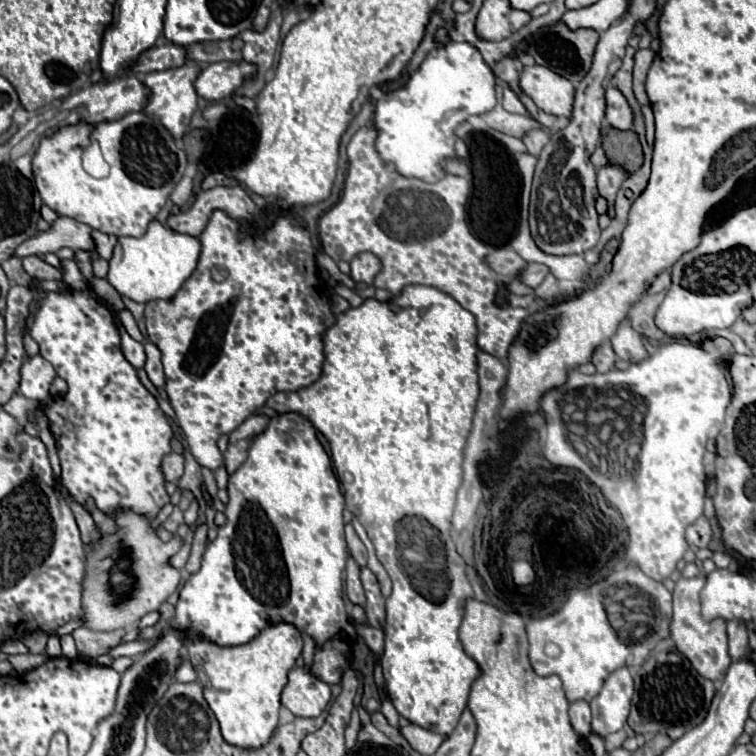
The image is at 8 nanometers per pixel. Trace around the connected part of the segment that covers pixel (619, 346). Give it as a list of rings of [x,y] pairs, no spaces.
[[[623,321],[617,333],[611,337],[611,345],[615,355],[627,363],[641,363],[649,357],[643,337],[627,321]]]

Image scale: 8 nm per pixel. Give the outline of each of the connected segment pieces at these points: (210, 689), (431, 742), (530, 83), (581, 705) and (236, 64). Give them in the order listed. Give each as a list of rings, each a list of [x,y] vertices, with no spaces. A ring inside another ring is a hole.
[[[291,623],[269,625],[249,643],[235,647],[215,645],[203,635],[193,635],[189,639],[189,661],[195,667],[205,699],[221,725],[225,741],[237,747],[261,747],[269,741],[279,721],[281,689],[301,651],[303,635]]]
[[[419,725],[401,727],[401,735],[407,739],[411,749],[415,749],[421,755],[433,755],[437,751],[437,747],[441,745],[441,741],[445,739],[445,737],[441,737],[441,735],[433,733],[433,731],[427,731],[427,729],[419,727]]]
[[[525,65],[519,85],[539,109],[557,117],[569,117],[573,107],[573,85],[543,65]]]
[[[575,701],[569,707],[569,719],[571,719],[571,727],[573,731],[585,739],[591,733],[591,711],[589,711],[589,703],[587,701]]]
[[[219,61],[201,69],[195,89],[207,101],[231,97],[245,81],[257,75],[257,67],[249,61]]]

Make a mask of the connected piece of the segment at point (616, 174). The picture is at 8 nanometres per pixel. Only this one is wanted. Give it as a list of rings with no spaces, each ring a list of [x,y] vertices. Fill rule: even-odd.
[[[607,165],[601,171],[597,171],[597,187],[599,187],[599,195],[607,199],[609,203],[609,215],[613,217],[613,201],[615,201],[615,193],[619,191],[623,179],[627,177],[627,173],[617,167],[617,165]]]

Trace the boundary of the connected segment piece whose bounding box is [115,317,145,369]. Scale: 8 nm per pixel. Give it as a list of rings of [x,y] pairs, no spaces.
[[[115,317],[115,321],[117,321],[117,327],[121,329],[121,349],[123,349],[123,353],[125,353],[125,359],[127,359],[135,369],[141,369],[141,367],[145,365],[143,345],[137,343],[137,341],[133,341],[133,339],[125,333],[125,329],[121,327],[121,323],[119,323],[117,317]]]

